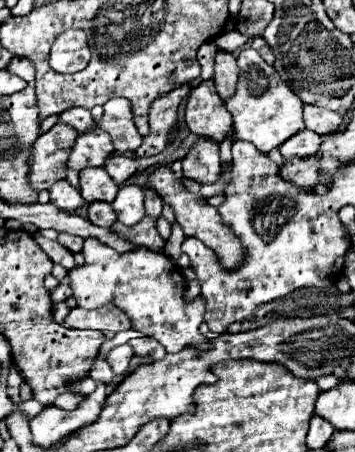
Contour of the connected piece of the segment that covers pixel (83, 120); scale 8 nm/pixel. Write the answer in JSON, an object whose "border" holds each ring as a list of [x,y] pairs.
{"border":[[[68,108],[68,118],[62,114],[64,122],[68,122],[70,126],[74,126],[78,132],[88,132],[92,130],[92,116],[90,116],[90,110],[84,110],[84,108]]]}

